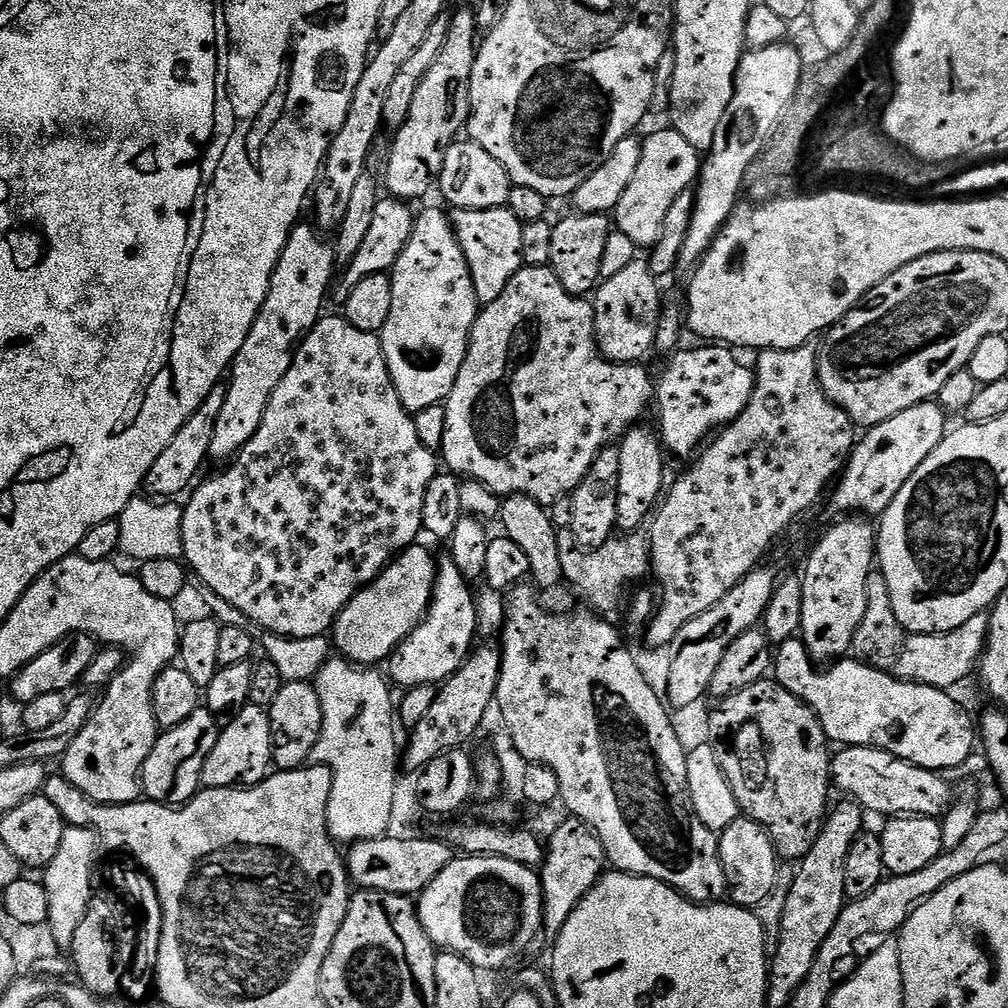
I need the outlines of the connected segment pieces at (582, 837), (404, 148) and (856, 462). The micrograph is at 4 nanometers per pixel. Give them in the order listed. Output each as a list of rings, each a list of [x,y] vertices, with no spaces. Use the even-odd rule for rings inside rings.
[[[575,818],[567,819],[562,821],[553,830],[552,837],[547,837],[544,862],[539,869],[542,890],[544,891],[544,926],[542,932],[548,938],[555,938],[560,933],[562,926],[566,926],[566,918],[570,918],[570,914],[574,914],[578,902],[582,902],[582,898],[586,898],[588,891],[600,881],[600,877],[606,871],[604,847],[600,839],[596,836],[594,829],[588,824],[583,824],[581,820]]]
[[[471,7],[460,8],[451,13],[451,18],[446,43],[414,94],[410,118],[406,118],[392,138],[388,169],[384,172],[384,180],[388,183],[387,195],[405,202],[413,202],[419,196],[426,195],[431,188],[433,191],[437,187],[442,174],[442,162],[446,162],[446,150],[450,150],[450,146],[467,129],[468,117],[472,115],[470,74],[474,74],[478,47],[476,13]]]
[[[929,402],[910,406],[910,410],[902,410],[902,414],[894,414],[894,418],[867,429],[857,439],[835,485],[832,508],[840,512],[836,514],[863,514],[868,518],[883,516],[898,490],[910,482],[910,474],[914,474],[914,470],[918,470],[918,466],[922,466],[922,462],[926,462],[929,454],[944,440],[944,419],[946,413],[940,404]]]

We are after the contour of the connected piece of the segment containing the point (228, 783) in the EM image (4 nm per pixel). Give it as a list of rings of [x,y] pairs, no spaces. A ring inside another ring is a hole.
[[[250,702],[235,713],[227,723],[221,727],[218,742],[214,742],[214,750],[210,750],[202,766],[201,785],[204,788],[253,788],[256,784],[267,780],[274,768],[272,727],[268,709]]]

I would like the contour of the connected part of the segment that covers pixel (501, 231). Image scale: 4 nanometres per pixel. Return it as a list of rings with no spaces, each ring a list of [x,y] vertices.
[[[507,206],[491,208],[490,210],[457,208],[451,213],[451,217],[452,229],[456,232],[458,242],[462,246],[462,252],[466,254],[466,262],[470,266],[476,297],[480,300],[481,305],[494,302],[494,298],[498,298],[498,294],[502,294],[502,290],[506,290],[510,278],[514,278],[514,274],[519,272],[524,264],[522,258],[522,230],[524,225],[520,223],[518,218],[514,218],[514,214]]]

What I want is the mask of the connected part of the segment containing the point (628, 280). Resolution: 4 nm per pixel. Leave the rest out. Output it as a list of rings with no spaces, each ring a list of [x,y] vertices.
[[[638,258],[630,262],[614,278],[603,281],[595,289],[594,307],[596,309],[596,341],[600,353],[615,364],[638,364],[647,361],[647,356],[656,348],[656,335],[660,329],[662,303],[660,304],[660,288],[658,278],[652,272],[652,265],[647,259]]]

